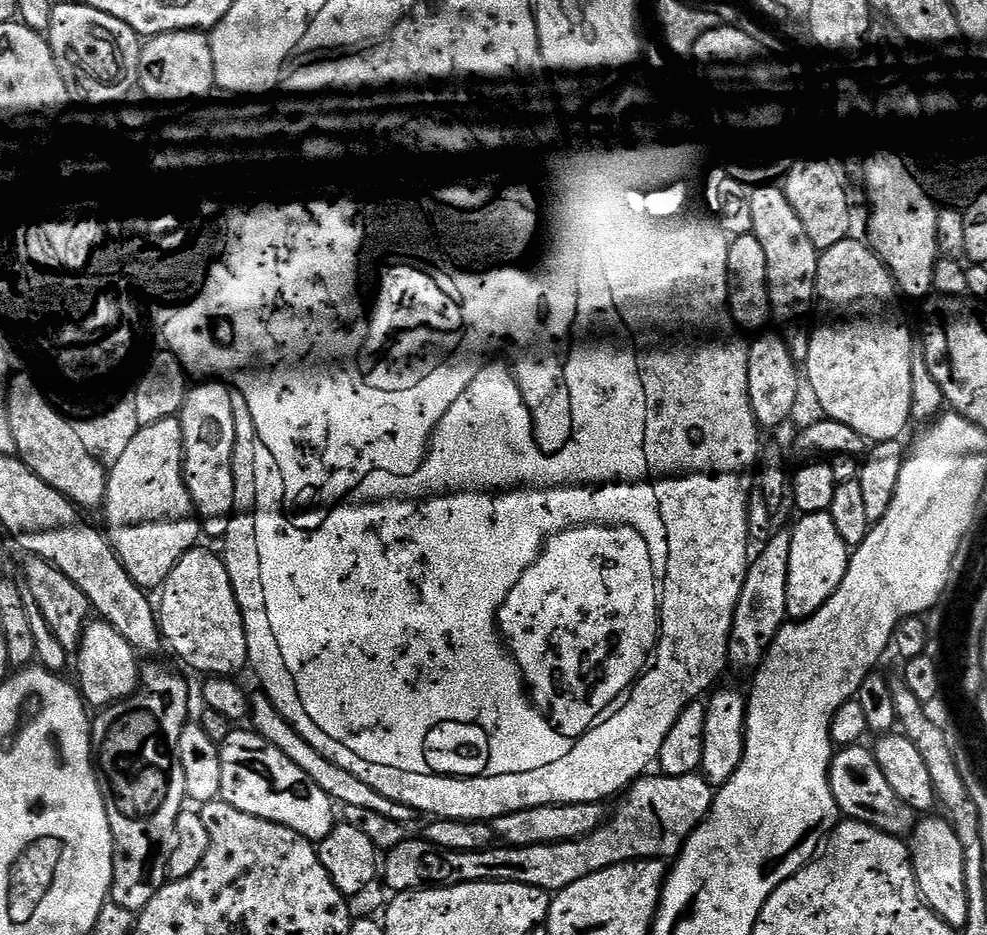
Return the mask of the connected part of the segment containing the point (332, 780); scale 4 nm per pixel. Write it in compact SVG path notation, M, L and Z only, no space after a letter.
M256 690L256 693L254 691L251 693L250 724L257 734L266 738L266 742L270 742L270 746L278 746L278 750L282 750L282 754L286 754L286 758L290 758L290 762L294 762L294 766L298 766L298 770L302 770L302 774L310 778L310 782L322 786L322 790L326 790L326 794L337 805L374 810L375 813L382 814L383 817L403 826L408 826L412 819L417 819L418 814L413 808L383 797L382 794L378 794L376 788L366 786L364 778L357 778L355 774L350 774L350 770L342 770L342 766L330 762L318 750L314 750L314 746L310 746L310 742L306 742L306 738L298 734L296 727L285 718L278 710L278 706L274 706L272 699L265 696L263 691Z

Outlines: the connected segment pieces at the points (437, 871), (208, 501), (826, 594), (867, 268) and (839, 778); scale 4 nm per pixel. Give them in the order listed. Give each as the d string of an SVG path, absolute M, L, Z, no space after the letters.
M700 774L652 775L639 777L619 797L620 805L613 812L611 809L604 823L580 840L525 848L489 846L479 848L476 852L455 852L449 848L439 848L423 838L405 838L383 857L382 880L393 893L414 892L422 888L446 888L454 884L477 884L483 880L503 880L538 886L543 892L555 894L610 866L631 860L675 858L680 855L690 834L708 817L714 788Z
M200 382L200 385L189 387L188 397L182 406L178 417L182 426L182 438L184 439L184 484L192 499L192 505L196 507L197 517L202 525L205 537L216 536L223 538L228 532L228 522L234 513L234 470L232 459L234 458L234 392L224 382Z
M828 511L810 512L799 517L800 521L790 528L789 580L786 606L793 621L813 616L840 588L848 569L850 549L838 535L834 518Z
M849 238L838 242L838 246L830 246L830 250L820 253L820 261L818 262L818 274L816 275L816 294L819 303L824 303L824 312L829 316L829 320L825 324L820 324L811 329L810 335L810 354L806 361L806 384L812 387L812 392L816 395L816 400L820 403L820 408L825 417L829 420L837 420L842 422L842 426L850 426L850 430L854 430L858 434L864 436L865 441L879 442L881 440L899 440L905 434L908 424L912 420L911 416L911 348L914 341L914 335L906 325L900 321L900 316L896 313L896 296L898 297L898 289L893 283L893 278L889 270L885 267L883 261L872 251L863 239Z
M862 744L852 745L839 749L833 755L829 776L836 805L847 819L874 825L891 836L907 837L915 828L916 813L894 794L890 782L886 781L885 774L878 766L875 753L869 747L868 749L864 747Z

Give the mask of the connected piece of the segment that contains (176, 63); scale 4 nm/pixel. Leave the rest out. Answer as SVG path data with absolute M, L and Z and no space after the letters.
M174 28L171 32L147 37L140 50L139 76L145 94L164 104L172 104L175 100L190 102L203 97L203 92L216 80L209 33L195 28Z

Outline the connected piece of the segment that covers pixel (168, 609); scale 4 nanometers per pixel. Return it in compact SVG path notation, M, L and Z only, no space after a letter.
M203 546L192 548L170 570L158 600L161 637L196 672L235 677L249 667L244 619L223 559Z

